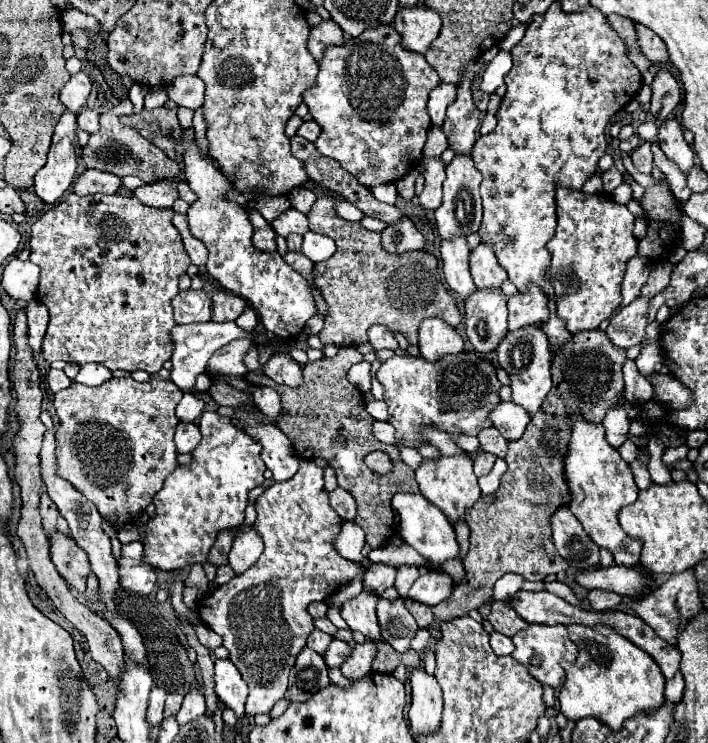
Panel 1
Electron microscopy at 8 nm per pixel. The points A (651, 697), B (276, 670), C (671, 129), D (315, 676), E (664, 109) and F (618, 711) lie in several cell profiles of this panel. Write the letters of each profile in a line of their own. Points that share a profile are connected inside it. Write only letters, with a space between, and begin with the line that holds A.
A F
B
C
D
E

